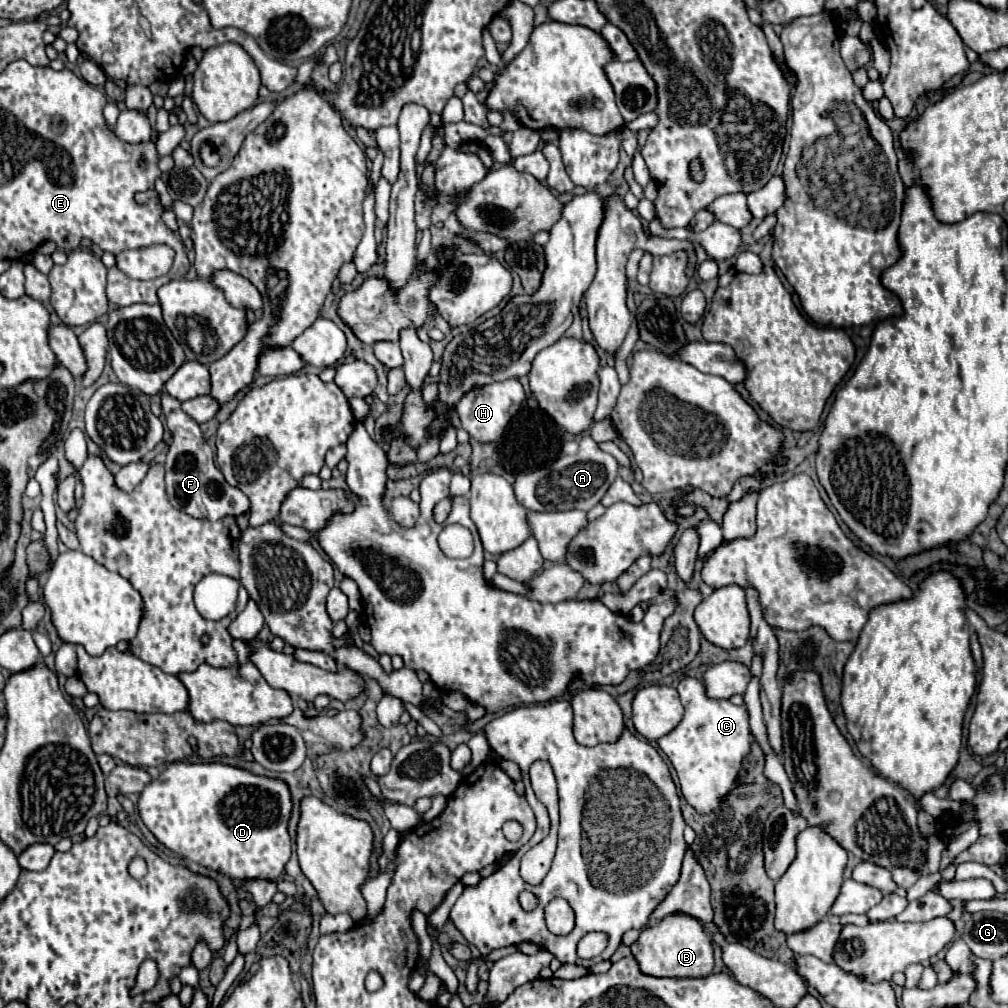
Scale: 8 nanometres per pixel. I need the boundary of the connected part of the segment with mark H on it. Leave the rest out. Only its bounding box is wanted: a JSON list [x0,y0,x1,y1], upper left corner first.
[456,378,526,444]

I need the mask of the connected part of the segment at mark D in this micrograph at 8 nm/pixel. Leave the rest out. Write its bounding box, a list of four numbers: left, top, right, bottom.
[138,762,292,880]

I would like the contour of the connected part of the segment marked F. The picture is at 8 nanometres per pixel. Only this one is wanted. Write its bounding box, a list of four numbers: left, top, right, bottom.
[162,394,250,520]

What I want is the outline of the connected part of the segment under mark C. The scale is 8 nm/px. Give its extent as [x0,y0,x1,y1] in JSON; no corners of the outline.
[658,676,750,814]

